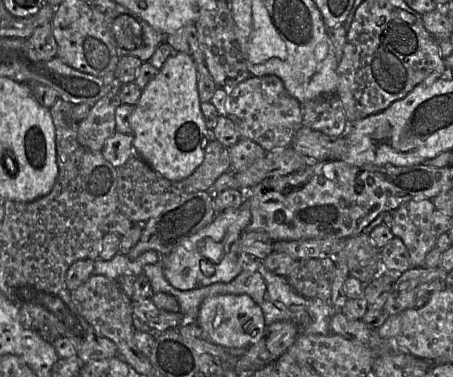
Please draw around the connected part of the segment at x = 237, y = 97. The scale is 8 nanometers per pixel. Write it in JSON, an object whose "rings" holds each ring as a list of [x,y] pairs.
{"rings":[[[275,75],[250,77],[227,91],[227,116],[239,130],[242,138],[260,145],[266,152],[290,147],[296,132],[303,126],[302,104],[286,90],[283,81]]]}

